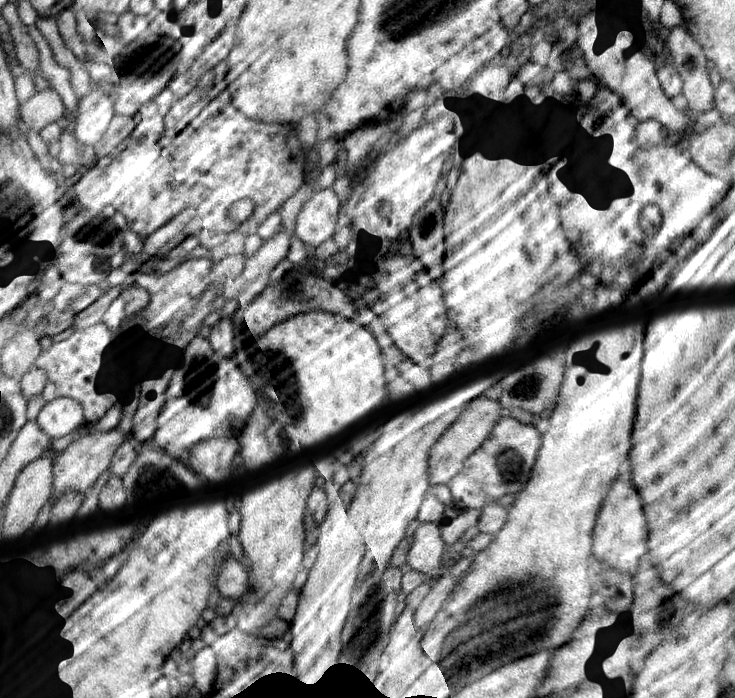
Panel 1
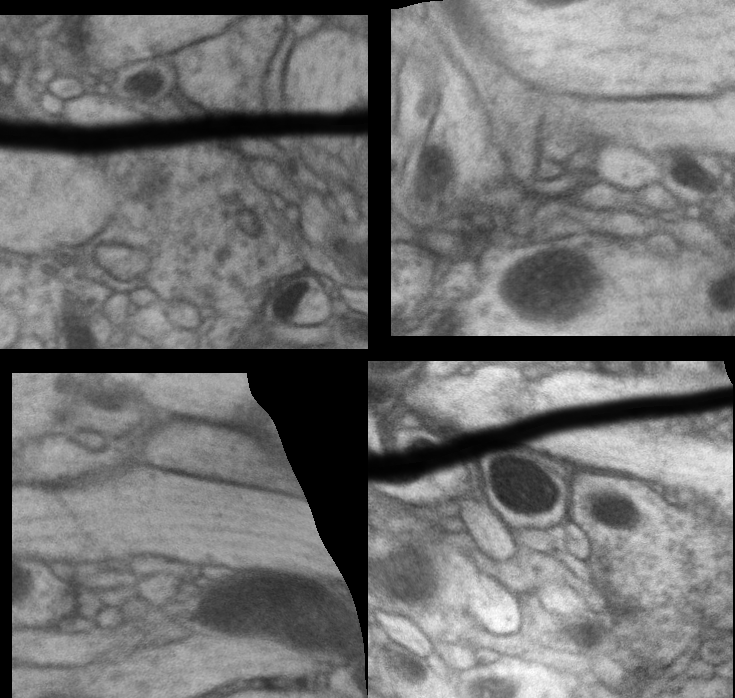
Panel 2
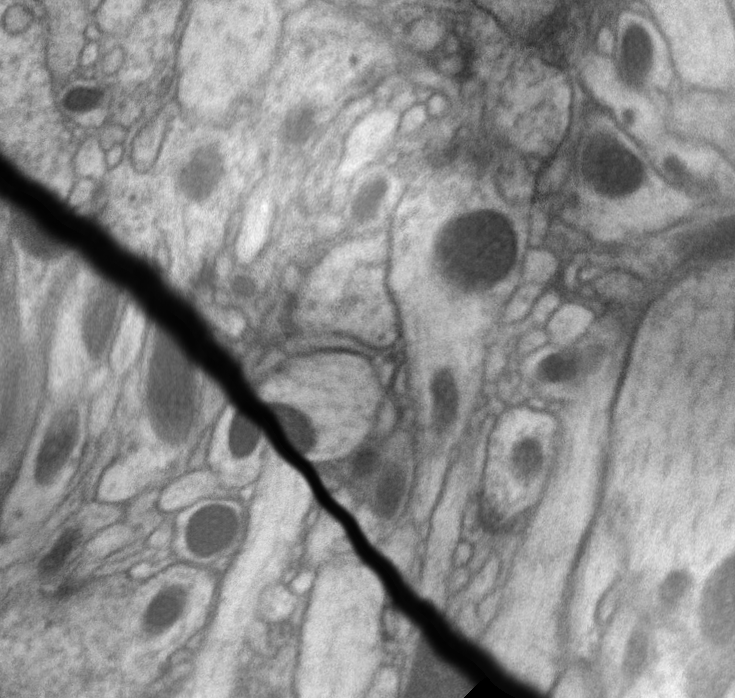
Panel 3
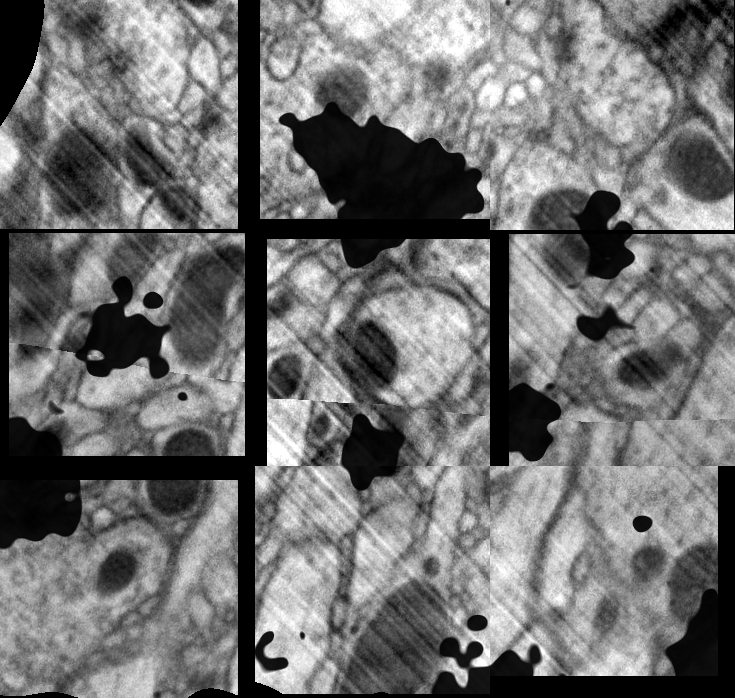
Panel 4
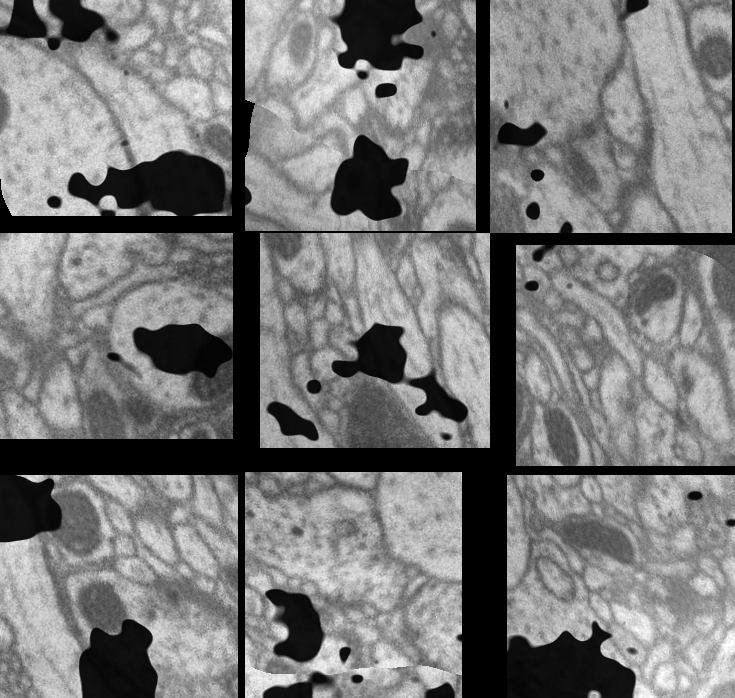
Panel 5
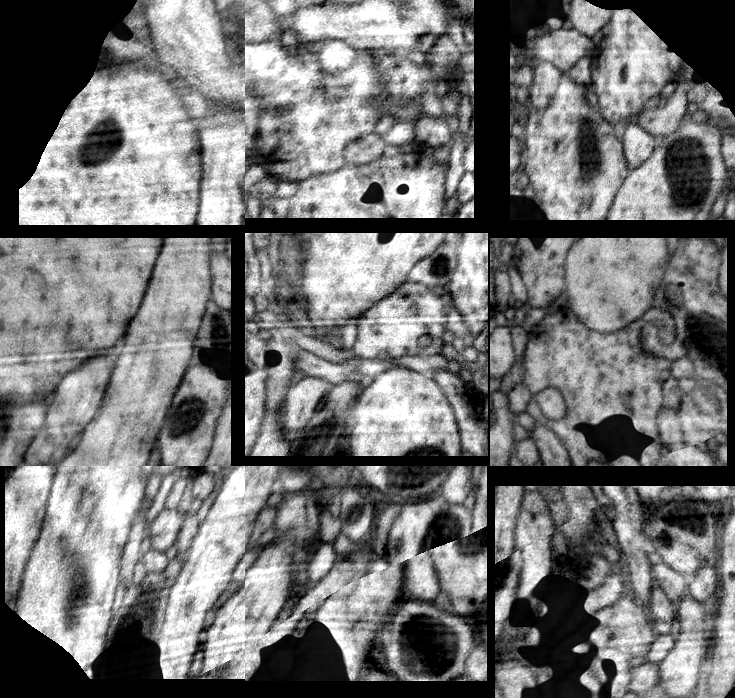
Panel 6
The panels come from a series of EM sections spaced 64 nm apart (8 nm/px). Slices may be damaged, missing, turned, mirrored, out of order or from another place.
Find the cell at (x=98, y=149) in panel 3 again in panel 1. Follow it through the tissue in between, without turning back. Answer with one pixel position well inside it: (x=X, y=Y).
(x=94, y=112)

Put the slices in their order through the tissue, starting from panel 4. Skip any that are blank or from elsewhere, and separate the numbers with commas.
4, 3, 2, 5, 6, 1

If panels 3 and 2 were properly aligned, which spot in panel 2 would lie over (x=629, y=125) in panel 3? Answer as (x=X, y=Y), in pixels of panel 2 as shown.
(x=397, y=166)

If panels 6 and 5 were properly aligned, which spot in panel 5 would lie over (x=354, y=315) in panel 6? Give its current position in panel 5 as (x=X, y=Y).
(x=47, y=271)

